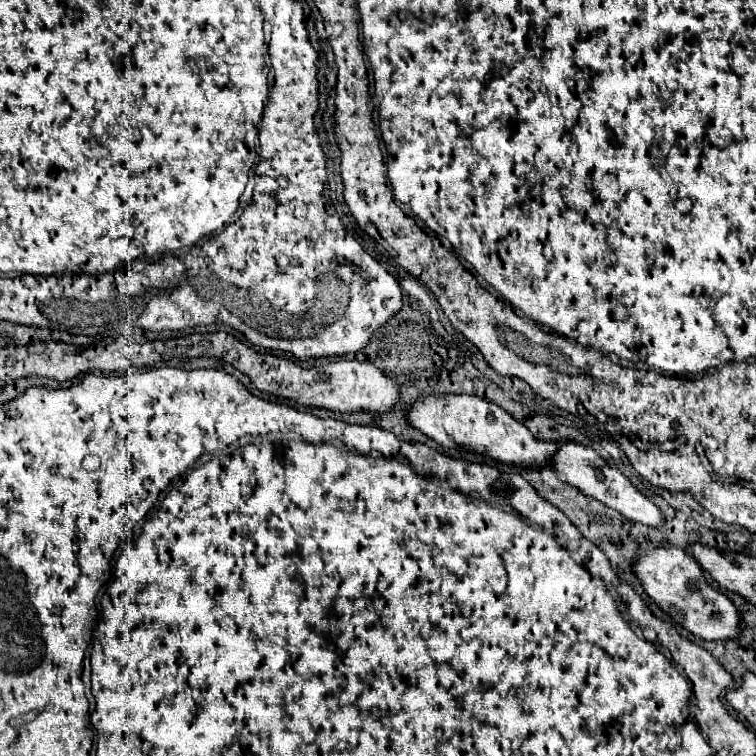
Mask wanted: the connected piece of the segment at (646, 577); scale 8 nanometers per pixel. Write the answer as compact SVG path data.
M656 547L642 551L634 563L634 571L642 581L646 593L668 613L674 621L684 625L692 635L704 641L726 641L740 637L740 613L734 603L706 583L704 571L694 557L678 547Z

